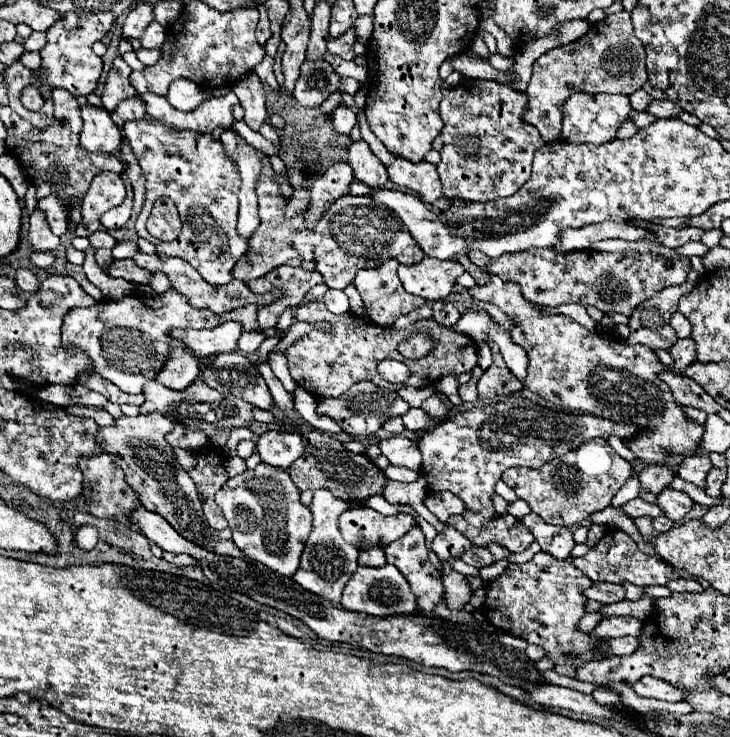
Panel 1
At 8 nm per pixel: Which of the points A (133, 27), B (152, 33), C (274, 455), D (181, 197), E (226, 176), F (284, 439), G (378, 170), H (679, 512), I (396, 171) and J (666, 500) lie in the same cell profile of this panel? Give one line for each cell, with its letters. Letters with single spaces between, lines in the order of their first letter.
A
B
C F
D E
G
H J
I

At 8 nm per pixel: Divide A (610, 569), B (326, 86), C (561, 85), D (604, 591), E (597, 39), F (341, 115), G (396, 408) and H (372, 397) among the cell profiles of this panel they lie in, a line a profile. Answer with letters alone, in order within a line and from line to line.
A
B
C E
D
F
G H

